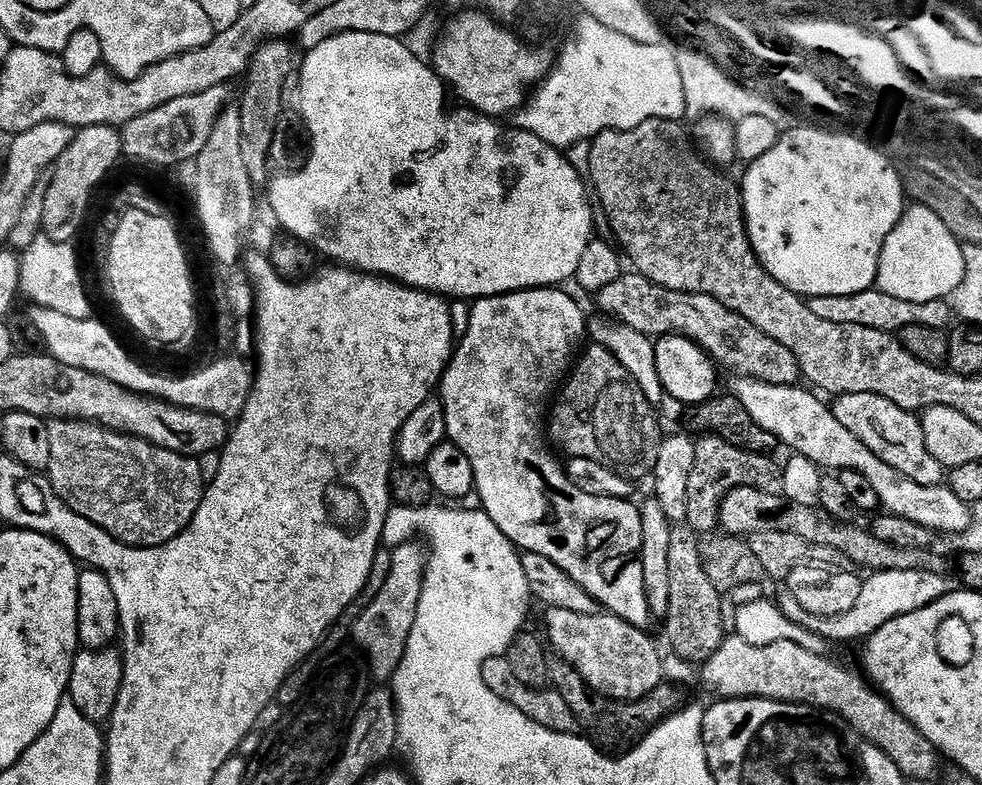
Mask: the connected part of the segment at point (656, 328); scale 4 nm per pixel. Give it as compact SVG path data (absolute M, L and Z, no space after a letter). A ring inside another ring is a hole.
M625 274L618 278L618 282L610 282L610 286L603 288L598 294L598 300L600 300L602 307L608 308L609 313L607 312L607 315L609 317L615 318L627 325L628 328L653 338L667 336L673 332L685 334L689 339L703 345L713 357L718 360L719 358L725 360L732 368L741 368L742 371L740 372L747 377L762 380L766 383L793 385L801 379L800 359L789 348L784 346L782 342L767 336L762 330L758 330L758 326L754 326L746 318L742 318L742 314L730 310L725 304L718 302L718 298L713 296L707 296L701 292L675 292L654 284L650 278L645 276Z

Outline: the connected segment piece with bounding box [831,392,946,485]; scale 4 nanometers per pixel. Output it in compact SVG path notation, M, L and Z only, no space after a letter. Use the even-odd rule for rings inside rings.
M845 392L835 397L836 404L831 405L832 412L837 420L842 422L848 430L852 431L862 443L866 443L871 450L883 457L884 461L891 464L900 472L901 476L908 476L910 479L925 485L939 485L945 479L946 469L930 454L924 437L924 425L919 419L916 420L911 411L906 408L899 408L893 400L887 400L876 392Z

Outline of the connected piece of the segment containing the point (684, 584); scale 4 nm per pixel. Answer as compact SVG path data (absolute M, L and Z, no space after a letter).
M679 546L669 550L669 574L672 579L671 608L666 617L666 624L672 631L672 640L684 647L688 656L707 658L722 646L726 639L724 632L724 604L721 592L711 584L701 561L694 558L687 564L688 552Z

